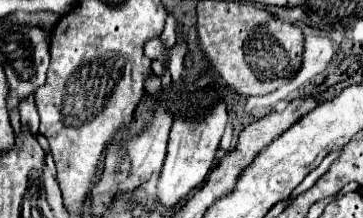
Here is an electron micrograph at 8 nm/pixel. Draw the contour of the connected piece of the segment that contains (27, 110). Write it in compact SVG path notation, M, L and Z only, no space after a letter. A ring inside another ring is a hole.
M30 95L28 99L22 99L22 103L18 105L20 109L20 119L24 125L30 127L30 131L36 135L38 133L38 111L36 111L36 103L34 103L34 97Z

